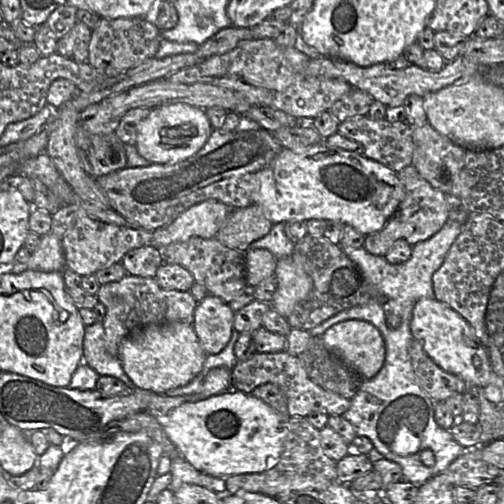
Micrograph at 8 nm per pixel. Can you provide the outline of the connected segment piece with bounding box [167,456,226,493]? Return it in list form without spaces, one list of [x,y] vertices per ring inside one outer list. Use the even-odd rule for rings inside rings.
[[[181,456],[171,459],[170,474],[172,481],[167,489],[172,492],[177,491],[183,483],[195,484],[216,493],[226,491],[225,478],[202,474]]]

